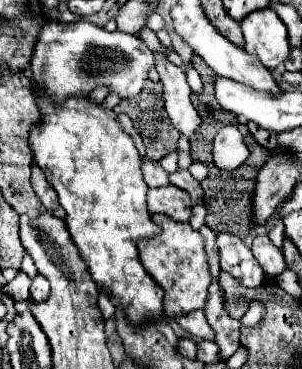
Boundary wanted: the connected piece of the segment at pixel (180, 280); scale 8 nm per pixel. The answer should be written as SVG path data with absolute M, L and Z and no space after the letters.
M154 216L154 224L158 224L162 232L150 240L140 240L138 250L142 264L166 292L164 304L168 320L176 320L178 316L190 314L194 310L204 310L208 302L208 286L212 282L212 276L202 236L196 230L192 230L190 224L176 222L166 216Z

